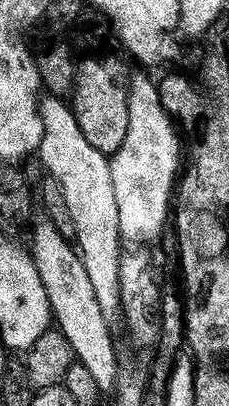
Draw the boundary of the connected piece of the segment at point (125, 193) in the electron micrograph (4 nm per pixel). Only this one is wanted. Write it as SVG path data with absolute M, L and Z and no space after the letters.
M135 72L127 101L128 126L124 141L109 158L110 181L114 181L114 201L118 201L121 236L127 242L129 239L132 243L152 243L163 233L164 221L170 217L182 151L178 149L175 124L162 107L159 84L154 77Z

